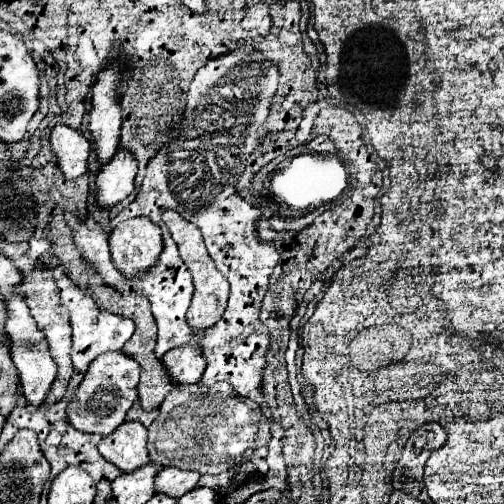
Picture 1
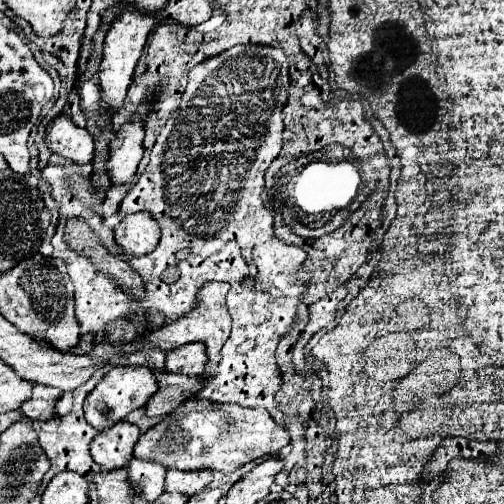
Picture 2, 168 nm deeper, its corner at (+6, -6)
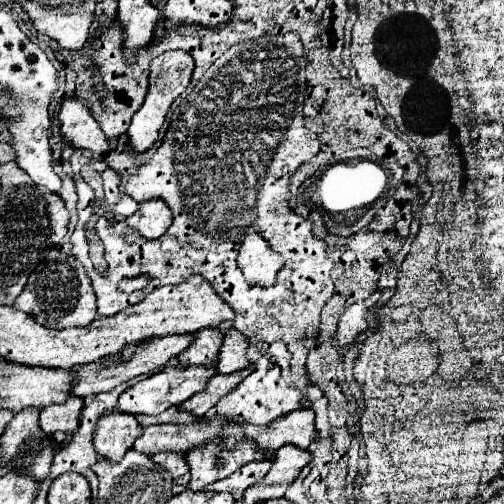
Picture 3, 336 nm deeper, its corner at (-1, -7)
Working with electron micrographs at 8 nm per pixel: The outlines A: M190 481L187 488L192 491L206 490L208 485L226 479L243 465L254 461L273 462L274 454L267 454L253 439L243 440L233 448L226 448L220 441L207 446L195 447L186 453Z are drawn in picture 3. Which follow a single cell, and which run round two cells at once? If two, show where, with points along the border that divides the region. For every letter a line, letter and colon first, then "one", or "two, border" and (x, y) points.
A: one

